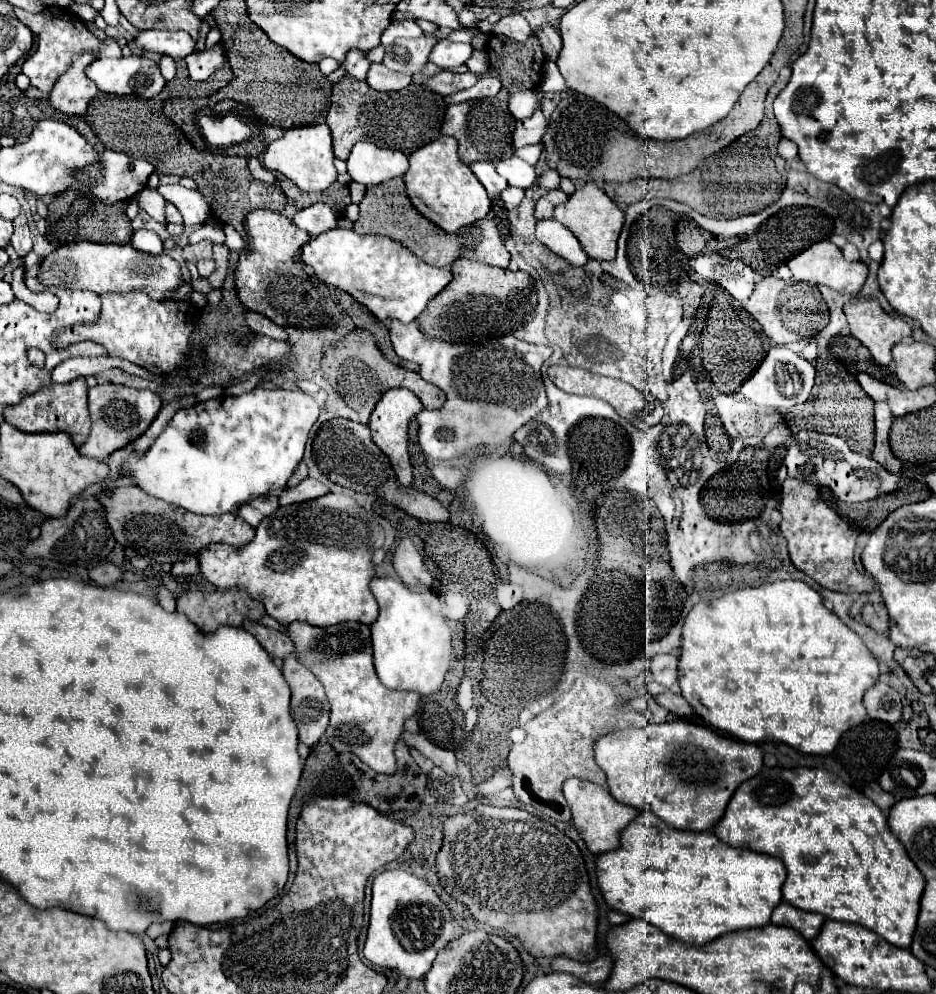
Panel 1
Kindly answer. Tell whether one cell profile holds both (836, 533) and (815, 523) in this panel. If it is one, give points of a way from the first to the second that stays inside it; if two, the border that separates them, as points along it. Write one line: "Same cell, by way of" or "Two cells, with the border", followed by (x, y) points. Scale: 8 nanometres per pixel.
Same cell, by way of (835, 531), (822, 529)

